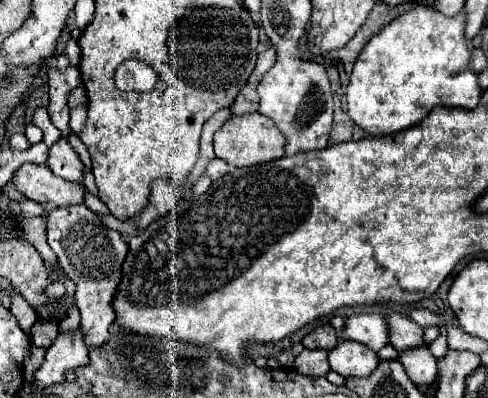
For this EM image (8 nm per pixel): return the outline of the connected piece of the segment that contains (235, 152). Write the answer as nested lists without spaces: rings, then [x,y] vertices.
[[[249,113],[243,117],[231,117],[217,133],[215,133],[215,155],[223,159],[231,167],[251,167],[269,163],[285,153],[285,135],[273,125],[269,117],[261,113]]]

